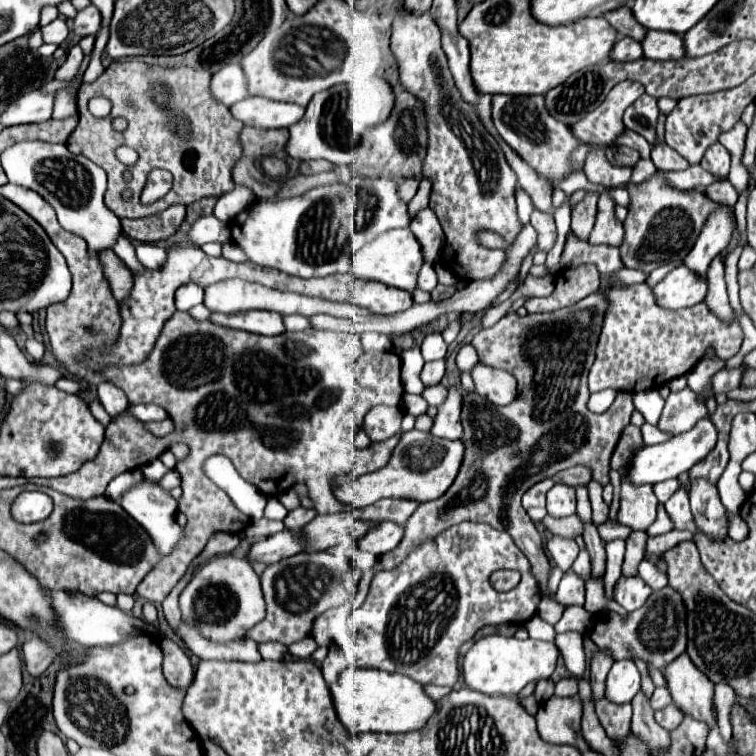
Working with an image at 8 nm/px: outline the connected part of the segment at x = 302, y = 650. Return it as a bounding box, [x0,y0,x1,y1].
[287,637,317,659]

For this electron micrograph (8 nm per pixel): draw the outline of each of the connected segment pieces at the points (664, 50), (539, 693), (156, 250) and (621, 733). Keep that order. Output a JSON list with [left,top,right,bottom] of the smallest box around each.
[[643,31,685,59],[535,679,555,701],[135,243,165,269],[595,699,631,743]]

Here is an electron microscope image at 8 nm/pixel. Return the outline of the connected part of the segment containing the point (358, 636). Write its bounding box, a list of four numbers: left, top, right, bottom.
[327,521,541,687]

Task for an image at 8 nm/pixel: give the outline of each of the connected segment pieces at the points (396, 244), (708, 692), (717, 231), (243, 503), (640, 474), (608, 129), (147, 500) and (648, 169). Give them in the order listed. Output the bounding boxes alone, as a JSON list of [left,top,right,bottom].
[[353,229,423,293],[663,655,717,729],[683,207,733,279],[205,455,267,521],[629,417,717,485],[571,81,644,145],[121,481,183,559],[631,159,655,183]]

